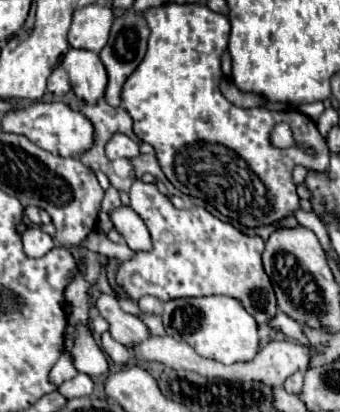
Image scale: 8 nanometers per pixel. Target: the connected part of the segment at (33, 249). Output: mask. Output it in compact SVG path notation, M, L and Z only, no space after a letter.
M27 226L21 234L23 238L23 250L29 258L41 258L45 256L53 246L53 238L41 230L41 226Z

